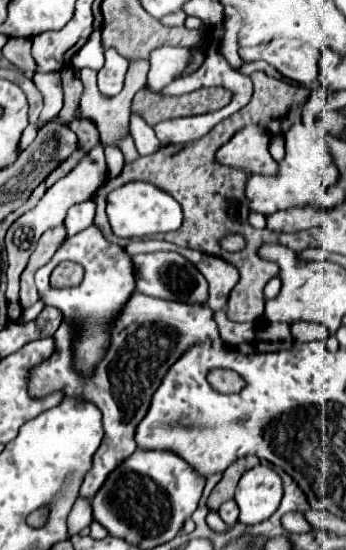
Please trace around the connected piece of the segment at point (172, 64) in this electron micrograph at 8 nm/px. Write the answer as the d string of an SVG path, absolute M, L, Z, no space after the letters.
M161 47L151 53L151 69L147 83L153 89L163 89L173 79L177 79L193 61L193 49L175 49L175 47Z

